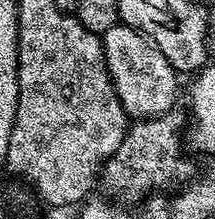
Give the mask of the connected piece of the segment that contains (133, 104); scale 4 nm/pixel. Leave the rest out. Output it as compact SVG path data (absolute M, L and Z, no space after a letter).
M117 22L102 34L102 39L112 85L131 119L152 119L175 107L178 73L143 32L129 24Z

